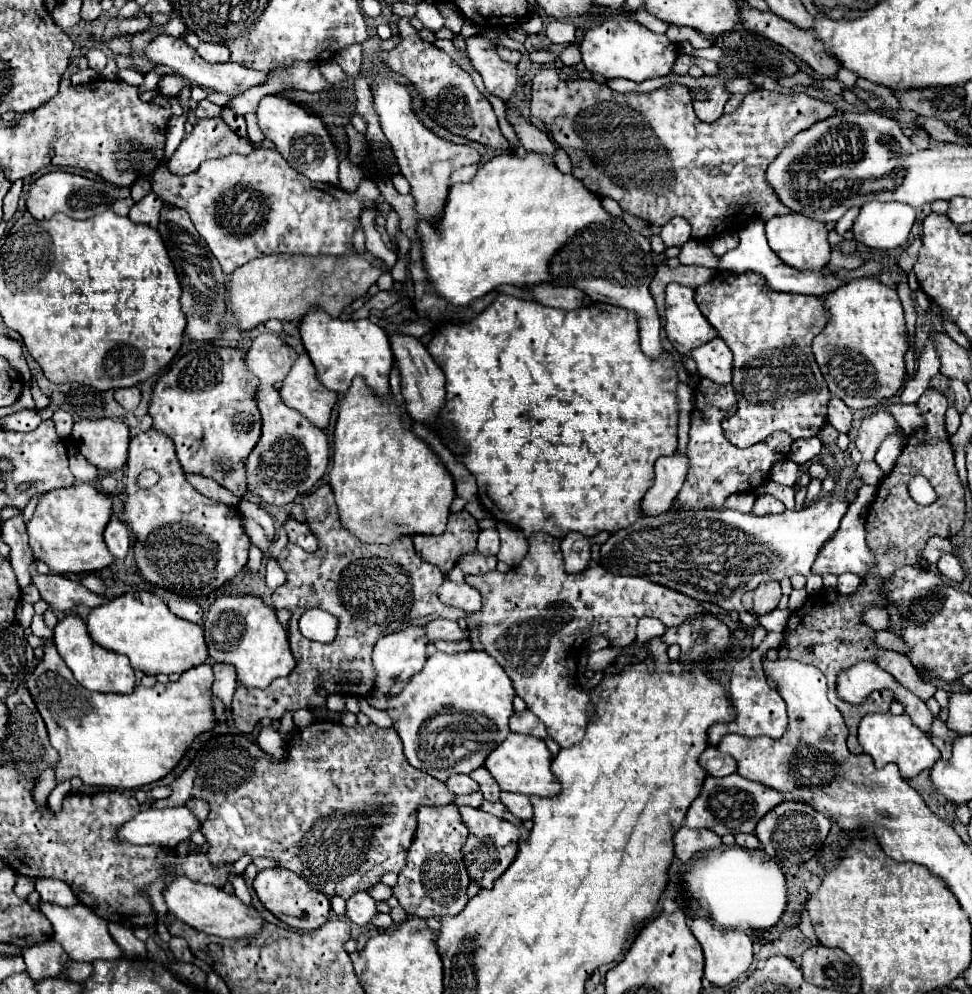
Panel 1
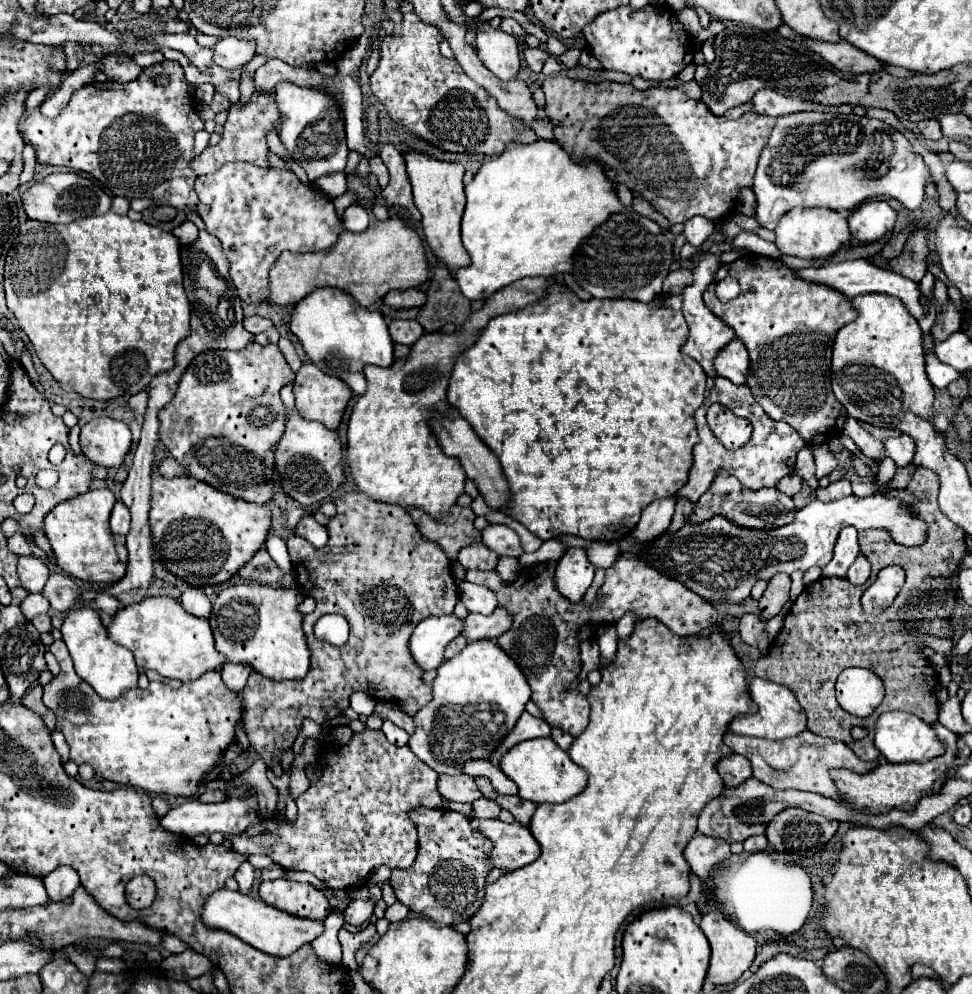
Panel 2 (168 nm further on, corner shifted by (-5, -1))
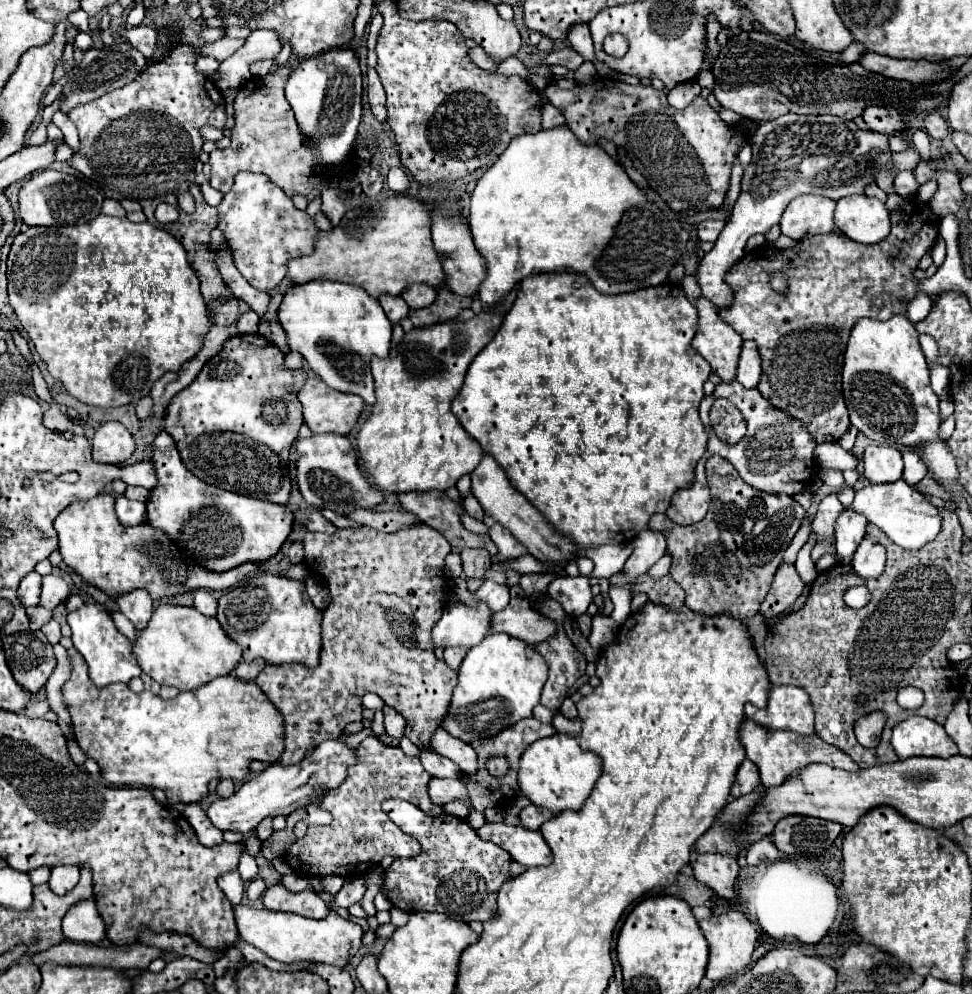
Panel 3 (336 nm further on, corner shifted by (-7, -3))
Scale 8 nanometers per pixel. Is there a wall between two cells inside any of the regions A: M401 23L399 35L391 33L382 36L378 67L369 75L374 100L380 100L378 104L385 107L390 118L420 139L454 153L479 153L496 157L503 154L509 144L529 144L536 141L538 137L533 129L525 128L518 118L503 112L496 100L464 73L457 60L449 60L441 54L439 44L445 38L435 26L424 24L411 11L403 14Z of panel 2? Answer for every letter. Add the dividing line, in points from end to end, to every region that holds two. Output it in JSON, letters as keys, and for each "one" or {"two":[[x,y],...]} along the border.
{"A":"one"}

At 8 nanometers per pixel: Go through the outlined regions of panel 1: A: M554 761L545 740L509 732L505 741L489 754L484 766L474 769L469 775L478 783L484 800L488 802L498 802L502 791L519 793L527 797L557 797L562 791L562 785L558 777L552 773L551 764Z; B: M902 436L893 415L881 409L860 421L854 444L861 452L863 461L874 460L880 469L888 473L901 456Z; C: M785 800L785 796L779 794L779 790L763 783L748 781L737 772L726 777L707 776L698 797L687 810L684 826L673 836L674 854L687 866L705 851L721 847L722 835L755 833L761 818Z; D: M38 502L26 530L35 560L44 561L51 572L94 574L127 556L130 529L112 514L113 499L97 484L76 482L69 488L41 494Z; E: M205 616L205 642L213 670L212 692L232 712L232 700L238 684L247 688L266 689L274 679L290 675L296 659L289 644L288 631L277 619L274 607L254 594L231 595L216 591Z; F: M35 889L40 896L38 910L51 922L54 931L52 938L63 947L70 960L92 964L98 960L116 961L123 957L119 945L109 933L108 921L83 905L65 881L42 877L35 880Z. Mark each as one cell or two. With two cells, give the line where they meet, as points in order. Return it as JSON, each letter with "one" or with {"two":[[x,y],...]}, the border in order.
{"A":{"two":[[484,766],[493,778],[502,790]]},"B":{"two":[[900,431],[892,433],[878,447],[874,454],[874,459]]},"C":{"two":[[684,826],[706,828],[713,830],[720,836]]},"D":{"two":[[112,514],[106,522],[103,540],[109,553],[116,559]]},"E":{"two":[[210,661],[230,663],[234,667],[238,683]]},"F":{"two":[[40,900],[60,905],[72,905],[79,902]]}}

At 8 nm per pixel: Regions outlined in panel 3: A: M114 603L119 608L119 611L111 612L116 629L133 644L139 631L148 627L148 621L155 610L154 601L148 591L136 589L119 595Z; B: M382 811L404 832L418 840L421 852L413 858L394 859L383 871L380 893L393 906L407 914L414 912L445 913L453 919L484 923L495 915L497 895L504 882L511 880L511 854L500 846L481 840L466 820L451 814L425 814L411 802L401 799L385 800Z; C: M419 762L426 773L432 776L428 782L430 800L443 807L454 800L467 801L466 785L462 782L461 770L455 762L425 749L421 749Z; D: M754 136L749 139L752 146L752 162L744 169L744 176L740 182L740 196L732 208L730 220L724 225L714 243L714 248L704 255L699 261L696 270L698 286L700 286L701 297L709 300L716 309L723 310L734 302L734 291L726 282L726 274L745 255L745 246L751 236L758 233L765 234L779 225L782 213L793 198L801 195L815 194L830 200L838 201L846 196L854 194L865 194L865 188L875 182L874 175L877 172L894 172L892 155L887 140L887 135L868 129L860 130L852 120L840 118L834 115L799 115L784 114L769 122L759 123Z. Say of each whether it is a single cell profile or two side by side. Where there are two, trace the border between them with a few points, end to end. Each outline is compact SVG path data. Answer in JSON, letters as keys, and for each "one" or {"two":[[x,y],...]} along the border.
{"A":{"two":[[119,610],[129,621],[138,631]]},"B":"one","C":{"two":[[432,777],[446,778],[460,778]]},"D":"one"}

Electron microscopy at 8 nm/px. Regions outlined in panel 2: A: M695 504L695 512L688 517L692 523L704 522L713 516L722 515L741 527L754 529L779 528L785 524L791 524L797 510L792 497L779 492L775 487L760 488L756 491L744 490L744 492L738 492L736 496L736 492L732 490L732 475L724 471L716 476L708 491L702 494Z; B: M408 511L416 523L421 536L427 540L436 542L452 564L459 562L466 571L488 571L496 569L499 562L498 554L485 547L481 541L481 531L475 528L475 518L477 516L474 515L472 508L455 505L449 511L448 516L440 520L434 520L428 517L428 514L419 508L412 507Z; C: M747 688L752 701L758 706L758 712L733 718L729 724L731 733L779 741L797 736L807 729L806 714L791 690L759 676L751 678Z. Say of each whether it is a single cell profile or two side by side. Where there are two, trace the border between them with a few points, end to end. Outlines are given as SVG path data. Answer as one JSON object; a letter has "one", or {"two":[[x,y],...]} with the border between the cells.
{"A":"one","B":{"two":[[480,541],[466,545],[457,554],[456,561]]},"C":"one"}

